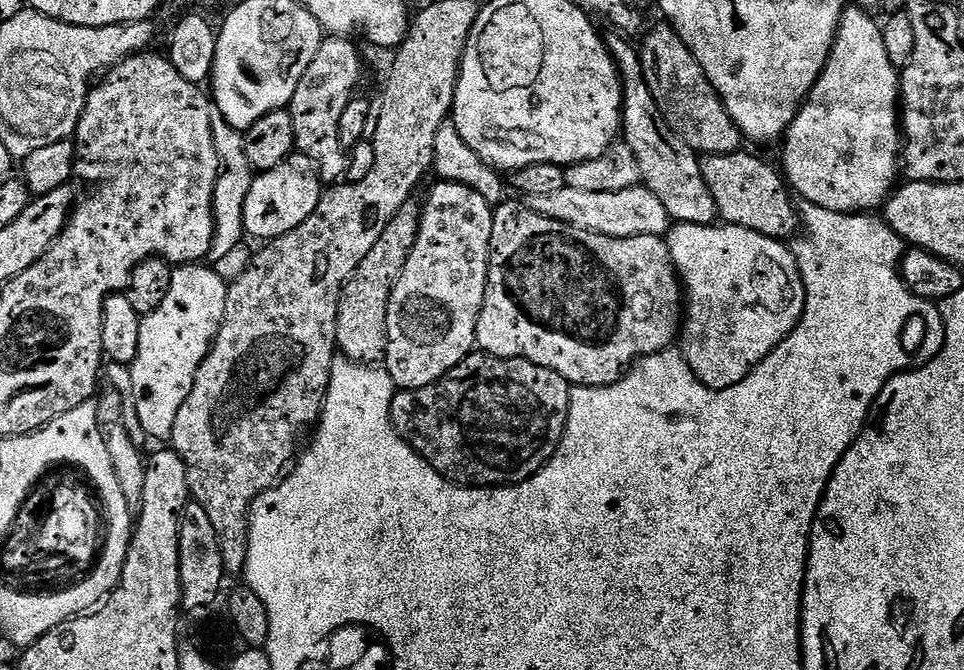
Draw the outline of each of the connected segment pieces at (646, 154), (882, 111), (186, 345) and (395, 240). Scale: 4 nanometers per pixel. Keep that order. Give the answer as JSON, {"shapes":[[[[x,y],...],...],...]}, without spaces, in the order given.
{"shapes":[[[[612,34],[612,37],[607,37],[606,43],[624,91],[622,140],[630,146],[634,158],[638,158],[643,187],[649,188],[658,198],[658,202],[666,206],[673,221],[685,224],[717,223],[716,203],[702,178],[698,154],[693,148],[686,146],[686,142],[682,142],[682,138],[678,138],[678,134],[674,134],[674,130],[670,130],[660,117],[658,102],[654,102],[650,86],[646,86],[640,54],[633,41],[620,34]]],[[[845,7],[826,66],[782,140],[782,172],[791,191],[801,201],[835,212],[864,214],[879,209],[897,183],[898,157],[902,152],[902,125],[898,119],[901,73],[890,62],[890,54],[886,54],[881,25],[872,19],[863,8]]],[[[207,263],[182,264],[173,267],[170,290],[166,290],[166,298],[162,298],[162,306],[140,321],[140,338],[138,354],[134,358],[131,370],[133,376],[134,398],[136,399],[135,421],[140,422],[141,428],[148,436],[153,436],[160,442],[172,439],[174,418],[178,418],[178,410],[182,410],[182,402],[190,398],[194,378],[198,374],[198,366],[207,358],[212,343],[216,340],[218,330],[222,326],[222,318],[226,314],[226,294],[229,281],[222,279],[216,273],[215,267]]],[[[410,199],[398,210],[390,222],[386,222],[386,230],[374,242],[374,247],[366,258],[354,270],[351,280],[344,285],[340,293],[338,318],[336,319],[336,346],[347,359],[361,364],[379,365],[388,352],[388,335],[386,334],[386,314],[390,306],[390,298],[394,294],[394,286],[398,278],[402,278],[402,270],[406,266],[406,258],[410,258],[410,250],[418,240],[420,229],[421,205]]]]}

